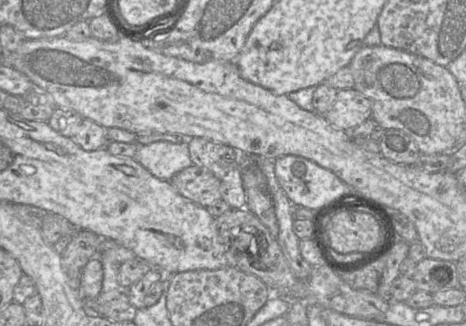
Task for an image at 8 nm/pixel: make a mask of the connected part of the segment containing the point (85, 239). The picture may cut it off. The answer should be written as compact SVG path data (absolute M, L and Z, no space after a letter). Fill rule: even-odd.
M77 230L67 248L60 254L64 272L76 289L80 288L82 270L96 256L102 237L90 230Z

